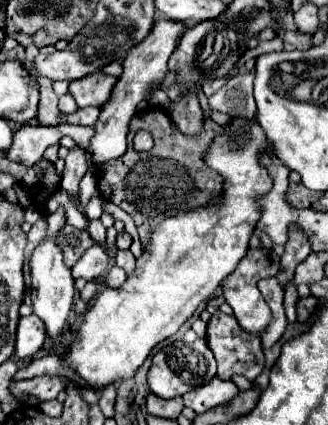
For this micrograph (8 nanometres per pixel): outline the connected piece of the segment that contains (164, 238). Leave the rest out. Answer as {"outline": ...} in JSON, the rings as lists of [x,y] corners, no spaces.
{"outline":[[[233,118],[231,124],[225,128],[227,130],[221,136],[215,136],[215,142],[211,144],[205,156],[209,168],[217,170],[225,178],[223,200],[215,206],[199,208],[195,212],[177,214],[173,218],[163,220],[163,224],[159,224],[159,228],[153,230],[151,242],[147,248],[143,248],[141,258],[137,258],[135,272],[125,280],[121,288],[103,290],[97,294],[97,300],[85,314],[79,332],[71,342],[71,348],[65,356],[67,364],[73,366],[79,372],[79,376],[97,390],[117,382],[117,378],[131,378],[143,364],[143,360],[149,356],[153,346],[173,336],[183,326],[183,322],[193,316],[197,306],[213,296],[223,278],[229,276],[237,268],[239,260],[247,254],[249,238],[259,220],[259,206],[255,204],[255,200],[271,188],[271,178],[267,170],[257,162],[259,152],[267,150],[269,144],[257,120]]]}

